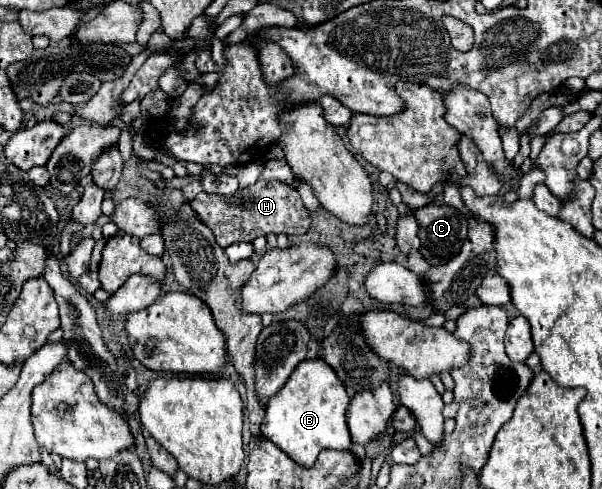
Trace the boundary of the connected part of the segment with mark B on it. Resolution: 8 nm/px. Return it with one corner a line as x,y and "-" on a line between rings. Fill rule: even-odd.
304,360
290,374
288,382
270,398
262,434
286,452
296,464
310,468
322,450
348,450
350,432
346,428
348,394
336,372
322,360

